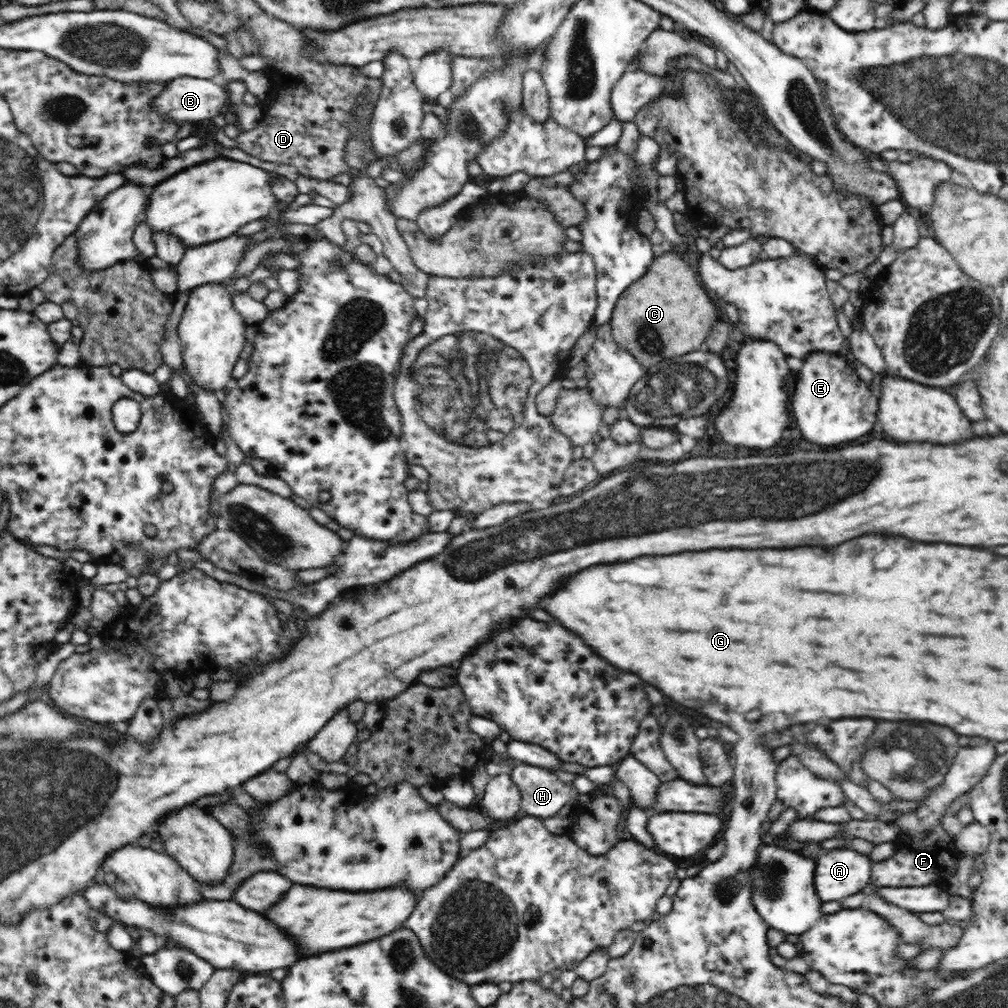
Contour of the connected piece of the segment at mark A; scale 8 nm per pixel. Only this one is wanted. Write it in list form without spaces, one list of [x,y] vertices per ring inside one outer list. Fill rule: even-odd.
[[[840,848],[818,852],[816,856],[816,894],[824,902],[848,898],[870,885],[871,859],[854,850]]]

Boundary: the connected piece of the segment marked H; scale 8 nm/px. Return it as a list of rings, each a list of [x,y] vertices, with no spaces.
[[[518,761],[510,776],[521,792],[520,812],[523,816],[532,816],[542,820],[552,818],[573,798],[572,788],[561,782],[550,769],[534,767]]]

